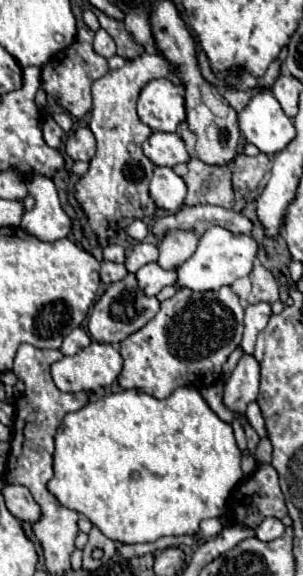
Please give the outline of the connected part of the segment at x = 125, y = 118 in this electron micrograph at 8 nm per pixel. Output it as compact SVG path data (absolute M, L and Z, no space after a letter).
M141 53L133 61L117 71L109 71L93 83L93 109L89 129L97 139L97 153L89 161L87 173L73 185L75 199L81 205L87 225L83 233L87 239L111 239L113 227L119 227L123 219L145 219L155 215L153 199L149 197L149 177L153 175L153 163L143 155L141 143L151 135L151 129L139 121L135 105L141 89L159 77L167 77L175 71L175 65L165 61L161 53Z

